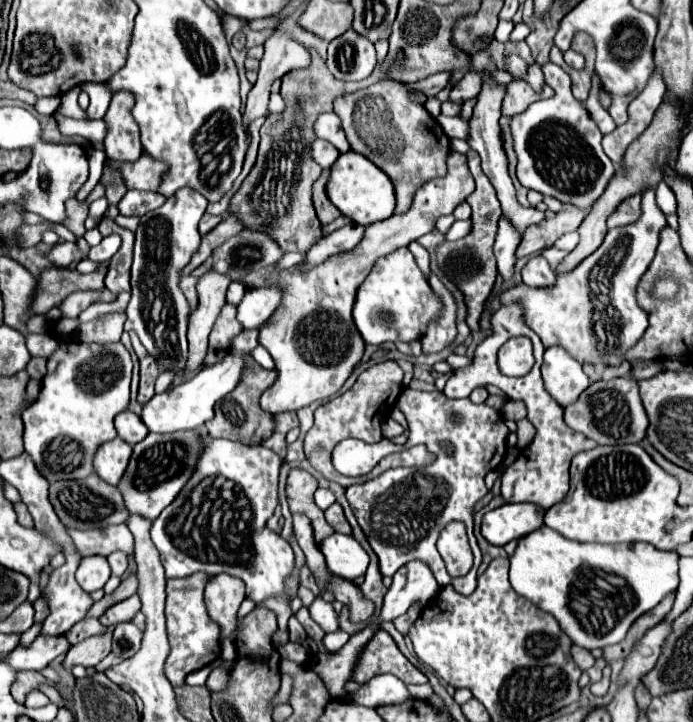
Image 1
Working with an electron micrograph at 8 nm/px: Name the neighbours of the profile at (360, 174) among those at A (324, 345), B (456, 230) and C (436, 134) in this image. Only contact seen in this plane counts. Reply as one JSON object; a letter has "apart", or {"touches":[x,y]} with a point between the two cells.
{"A":{"touches":[380,220]},"B":"apart","C":{"touches":[383,170]}}

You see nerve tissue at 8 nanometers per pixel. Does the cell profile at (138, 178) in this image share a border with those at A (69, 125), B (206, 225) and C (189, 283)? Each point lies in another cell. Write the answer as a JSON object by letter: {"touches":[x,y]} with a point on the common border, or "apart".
{"A":"apart","B":"apart","C":"apart"}

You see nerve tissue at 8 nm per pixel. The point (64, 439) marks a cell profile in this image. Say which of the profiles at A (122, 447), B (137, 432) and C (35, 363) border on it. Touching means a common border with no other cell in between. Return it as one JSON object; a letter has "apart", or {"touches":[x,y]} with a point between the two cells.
{"A":{"touches":[97,451]},"B":{"touches":[114,418]},"C":{"touches":[46,370]}}

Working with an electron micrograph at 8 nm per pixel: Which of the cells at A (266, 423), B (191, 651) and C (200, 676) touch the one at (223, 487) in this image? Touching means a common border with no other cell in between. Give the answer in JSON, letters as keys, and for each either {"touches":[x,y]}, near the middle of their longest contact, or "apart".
{"A":{"touches":[233,439]},"B":{"touches":[191,575]},"C":"apart"}

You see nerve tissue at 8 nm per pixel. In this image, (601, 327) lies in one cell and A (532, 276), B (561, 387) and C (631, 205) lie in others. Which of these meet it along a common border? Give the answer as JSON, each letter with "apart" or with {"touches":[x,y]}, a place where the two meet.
{"A":{"touches":[540,287]},"B":{"touches":[567,350]},"C":{"touches":[634,220]}}

